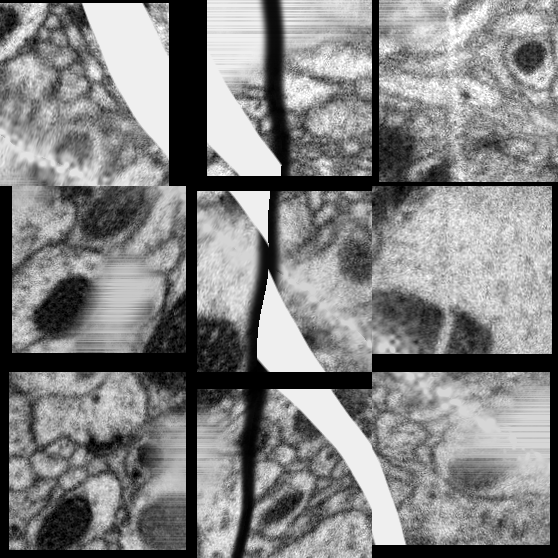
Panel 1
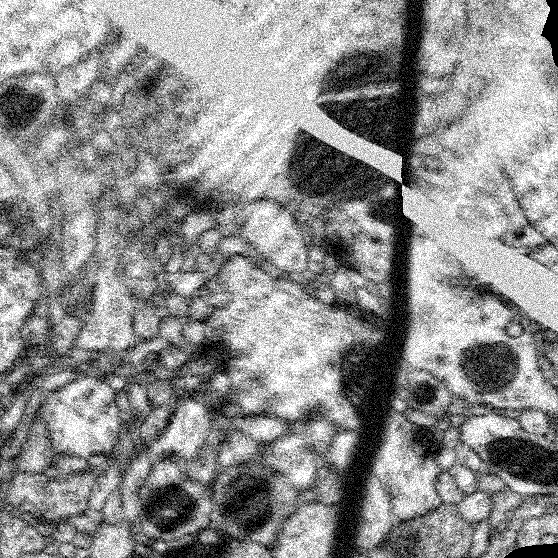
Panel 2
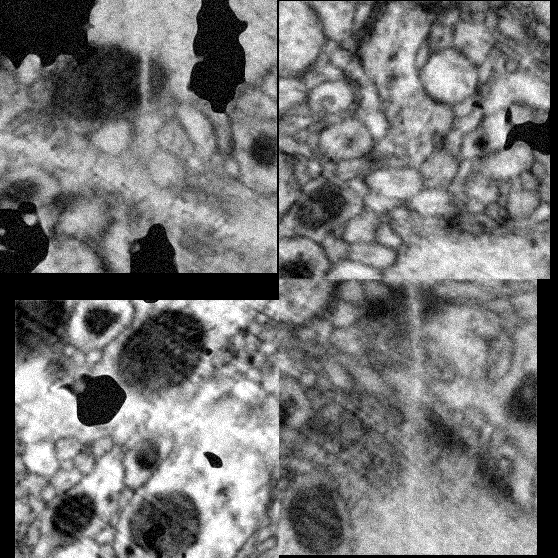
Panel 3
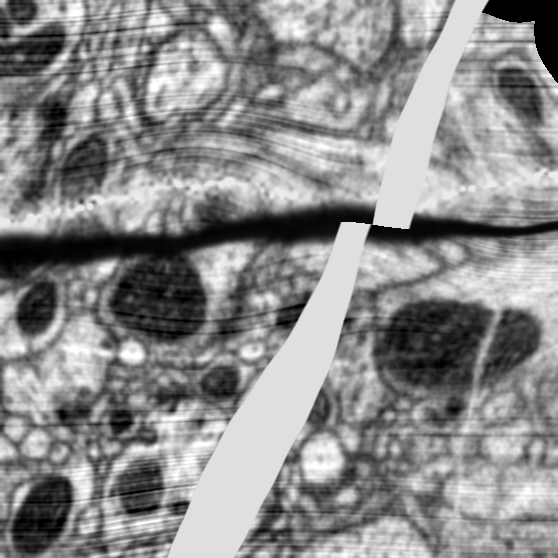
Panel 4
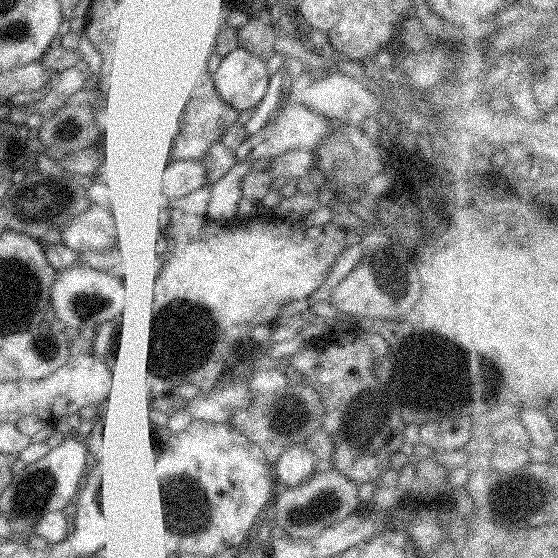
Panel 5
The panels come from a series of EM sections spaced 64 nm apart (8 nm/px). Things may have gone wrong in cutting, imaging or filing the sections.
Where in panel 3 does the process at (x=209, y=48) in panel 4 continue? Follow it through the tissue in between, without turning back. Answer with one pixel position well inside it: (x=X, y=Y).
(x=447, y=76)

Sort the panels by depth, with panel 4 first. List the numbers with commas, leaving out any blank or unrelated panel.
4, 2, 1, 5, 3

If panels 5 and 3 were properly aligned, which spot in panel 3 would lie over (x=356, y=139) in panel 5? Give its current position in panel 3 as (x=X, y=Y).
(x=296, y=391)

